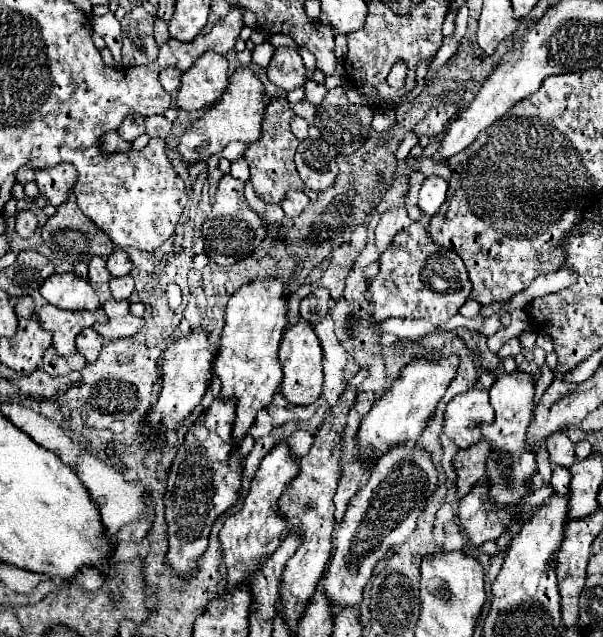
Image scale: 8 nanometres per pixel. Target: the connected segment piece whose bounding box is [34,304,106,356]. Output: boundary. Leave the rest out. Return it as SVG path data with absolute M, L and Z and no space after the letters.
M44 304L34 318L40 322L44 330L52 332L52 346L60 356L68 356L76 350L74 338L82 328L88 328L96 322L106 322L102 308L98 308L96 312L88 310L68 312L68 310L58 310L52 304Z

